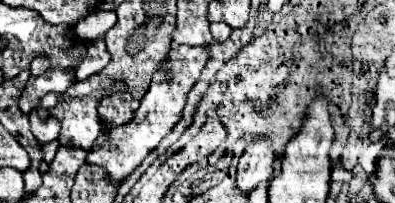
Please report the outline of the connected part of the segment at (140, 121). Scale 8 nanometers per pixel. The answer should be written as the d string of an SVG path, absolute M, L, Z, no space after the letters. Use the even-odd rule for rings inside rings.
M178 46L170 52L168 62L164 64L164 70L158 70L152 76L152 84L142 98L142 104L138 106L138 112L134 112L134 120L130 124L122 124L110 132L102 132L98 140L94 142L94 148L88 152L88 164L96 164L106 170L106 180L118 180L122 182L134 168L140 166L140 162L158 146L158 142L170 132L170 128L180 120L180 112L186 102L186 94L194 86L194 82L200 78L200 72L208 60L208 48L190 48L190 46Z

